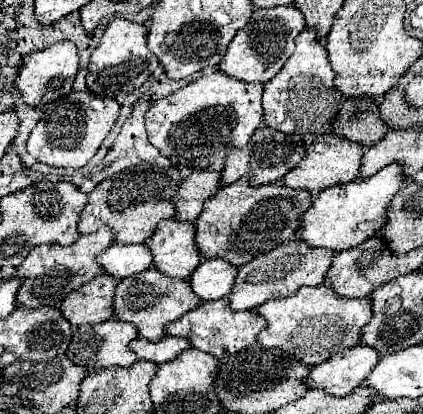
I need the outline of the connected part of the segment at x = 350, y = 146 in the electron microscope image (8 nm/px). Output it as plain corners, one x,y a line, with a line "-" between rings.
336,133
316,135
314,141
308,145
308,155
304,157
304,161
300,161
300,165
294,167
284,177
284,185
292,187
292,189
308,189
312,193
320,193
332,185
356,179
360,175
362,157
364,157
364,147
360,143
338,137

